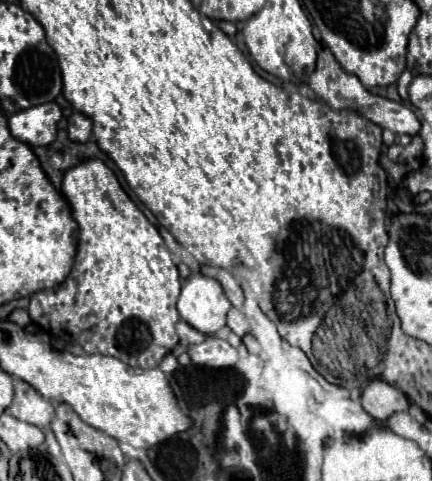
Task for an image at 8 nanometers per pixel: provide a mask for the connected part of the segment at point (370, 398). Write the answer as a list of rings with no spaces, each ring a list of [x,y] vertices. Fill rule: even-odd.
[[[374,379],[362,391],[362,407],[380,423],[386,423],[390,415],[408,411],[408,399],[394,385]]]

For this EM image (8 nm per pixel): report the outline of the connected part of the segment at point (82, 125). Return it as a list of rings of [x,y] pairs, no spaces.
[[[74,111],[74,113],[68,117],[68,137],[70,137],[72,141],[84,143],[84,141],[90,139],[90,135],[92,135],[90,121],[88,121],[82,113]]]

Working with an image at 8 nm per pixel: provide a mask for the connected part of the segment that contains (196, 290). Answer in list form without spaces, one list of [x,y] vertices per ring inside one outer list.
[[[192,273],[182,283],[182,293],[178,297],[180,319],[192,323],[196,331],[212,335],[226,325],[226,313],[230,301],[226,299],[220,283],[206,275]]]

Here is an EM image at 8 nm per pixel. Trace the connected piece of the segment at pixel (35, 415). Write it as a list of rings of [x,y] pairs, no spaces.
[[[16,379],[14,381],[14,401],[9,410],[4,413],[14,415],[20,421],[26,421],[26,423],[32,423],[44,429],[52,423],[54,405],[48,399],[44,399],[40,393],[36,393],[28,383]]]

